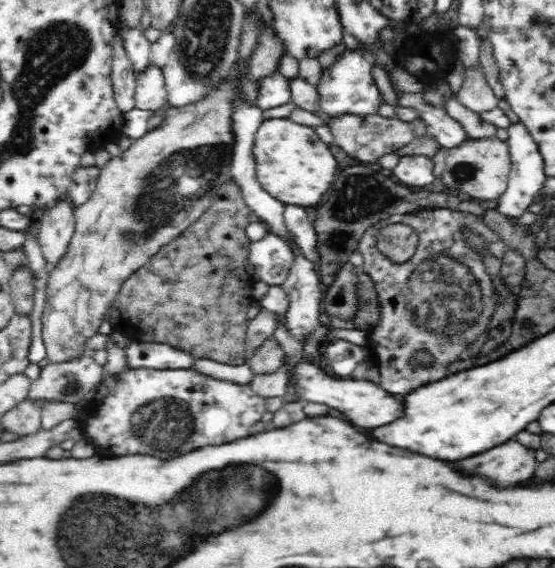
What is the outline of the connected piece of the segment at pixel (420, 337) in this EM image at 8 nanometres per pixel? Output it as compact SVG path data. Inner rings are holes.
M426 208L415 214L393 215L369 227L363 238L359 239L358 250L364 259L361 268L371 276L375 286L375 311L379 317L379 323L367 324L366 330L363 330L365 342L362 347L367 348L369 365L374 365L378 370L378 385L389 393L405 395L407 391L411 391L411 387L417 387L419 383L429 383L431 379L443 379L443 375L447 375L449 371L449 363L459 362L463 357L468 357L472 343L483 337L483 333L491 331L491 319L501 307L501 291L497 291L495 287L495 281L499 281L501 275L493 278L493 274L487 273L482 255L471 249L461 237L460 229L463 226L475 228L479 234L483 234L489 240L489 250L495 256L499 258L505 256L508 250L507 242L503 242L499 233L485 222L483 215L473 215L451 208ZM395 223L411 226L418 235L415 255L405 263L388 261L381 256L376 247L377 233L387 225ZM417 351L431 353L433 357L431 365L413 367L411 359Z

